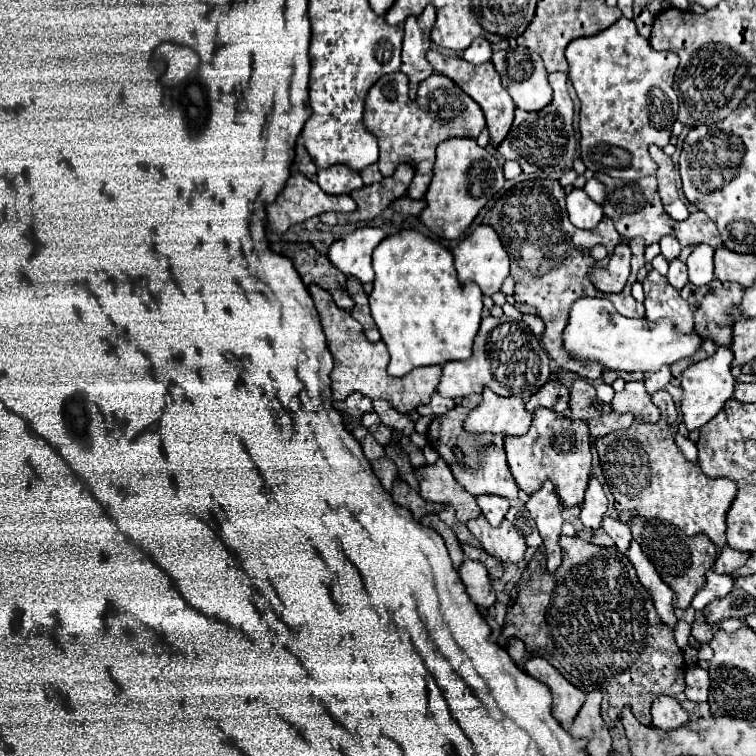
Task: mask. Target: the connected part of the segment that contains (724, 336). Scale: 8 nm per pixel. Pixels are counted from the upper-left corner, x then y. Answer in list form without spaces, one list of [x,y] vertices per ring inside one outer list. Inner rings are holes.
[[[713,279],[703,287],[687,283],[681,289],[681,297],[687,299],[695,315],[695,331],[715,345],[727,347],[731,347],[733,341],[733,323],[725,323],[725,319],[729,319],[729,311],[741,303],[743,293],[745,289],[739,283],[719,279]]]

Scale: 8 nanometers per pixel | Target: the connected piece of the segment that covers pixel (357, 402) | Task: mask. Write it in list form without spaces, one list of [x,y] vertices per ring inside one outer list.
[[[351,393],[347,399],[343,401],[337,401],[335,403],[335,409],[337,411],[343,411],[351,417],[361,417],[363,413],[369,413],[373,411],[373,401],[361,393]]]

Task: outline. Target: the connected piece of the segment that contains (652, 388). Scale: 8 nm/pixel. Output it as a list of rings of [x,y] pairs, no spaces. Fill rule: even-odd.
[[[661,367],[659,371],[649,371],[649,373],[645,373],[645,389],[647,389],[647,393],[649,395],[653,395],[655,391],[659,391],[659,389],[663,389],[667,383],[671,381],[671,371],[669,371],[669,367]]]

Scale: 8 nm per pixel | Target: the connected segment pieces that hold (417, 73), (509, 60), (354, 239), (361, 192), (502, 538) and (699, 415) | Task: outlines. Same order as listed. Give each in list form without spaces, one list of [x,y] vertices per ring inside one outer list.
[[[429,5],[421,15],[411,15],[403,29],[403,53],[401,53],[401,71],[409,77],[409,97],[415,99],[417,87],[423,79],[433,75],[433,67],[425,59],[425,53],[429,51],[429,31],[435,23],[435,7]]]
[[[513,47],[513,49],[505,49],[505,51],[493,51],[491,57],[497,73],[501,75],[501,83],[503,87],[509,91],[509,95],[513,97],[515,105],[525,109],[525,111],[539,111],[545,107],[545,103],[551,101],[551,87],[547,81],[547,71],[543,67],[543,61],[539,59],[539,55],[535,51],[529,51],[527,47]]]
[[[357,227],[353,233],[343,235],[329,247],[329,261],[341,273],[357,277],[361,283],[373,281],[371,251],[383,241],[385,233],[379,227]]]
[[[401,163],[395,173],[381,183],[365,185],[357,191],[353,191],[353,199],[357,203],[357,209],[353,213],[325,213],[321,215],[321,221],[327,225],[341,225],[341,223],[357,223],[357,221],[369,221],[377,217],[387,205],[391,205],[395,199],[403,197],[415,171],[409,163]]]
[[[479,515],[477,519],[469,521],[467,527],[489,555],[501,559],[503,563],[517,563],[523,559],[527,545],[507,519],[503,519],[499,527],[491,527],[487,519]]]
[[[717,347],[715,355],[691,365],[685,373],[683,373],[683,381],[681,381],[681,389],[683,389],[683,397],[681,397],[681,411],[683,411],[683,423],[687,425],[689,431],[701,429],[705,423],[709,423],[725,405],[725,401],[733,395],[733,385],[735,385],[735,377],[731,373],[731,361],[733,361],[733,353],[727,347]]]

